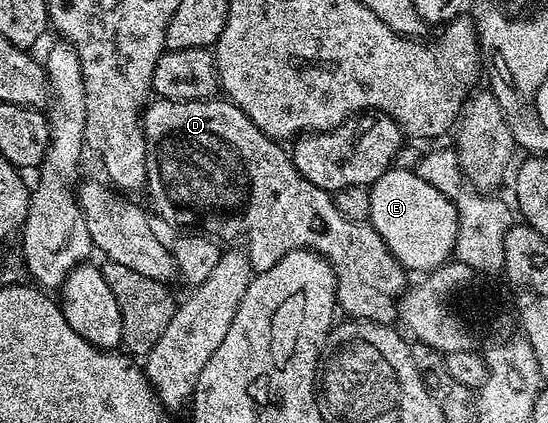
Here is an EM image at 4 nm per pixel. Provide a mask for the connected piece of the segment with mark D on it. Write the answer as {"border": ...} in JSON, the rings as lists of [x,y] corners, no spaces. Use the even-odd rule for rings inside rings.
{"border":[[[226,97],[197,101],[156,98],[148,102],[141,118],[147,142],[146,190],[151,191],[151,199],[165,222],[187,229],[194,219],[199,219],[203,226],[200,228],[224,244],[231,245],[234,239],[244,239],[251,270],[255,273],[273,269],[285,253],[316,251],[329,261],[333,269],[337,307],[342,314],[343,311],[347,314],[344,316],[364,323],[391,325],[396,322],[397,304],[408,290],[408,272],[403,264],[387,248],[370,222],[358,223],[341,217],[335,208],[332,192],[317,189],[313,181],[305,181],[293,165],[288,148],[253,125],[237,104]]]}

